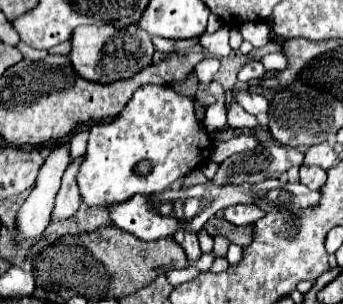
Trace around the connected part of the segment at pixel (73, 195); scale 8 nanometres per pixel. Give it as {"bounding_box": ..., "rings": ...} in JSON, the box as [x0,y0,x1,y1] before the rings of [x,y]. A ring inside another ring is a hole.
{"bounding_box":[51,158,83,222],"rings":[[[77,158],[63,174],[63,182],[61,182],[61,188],[55,198],[55,208],[51,212],[51,222],[61,222],[61,220],[75,216],[75,212],[81,204],[79,188],[75,186],[75,170],[79,168],[79,162],[83,162],[83,158]]]}

